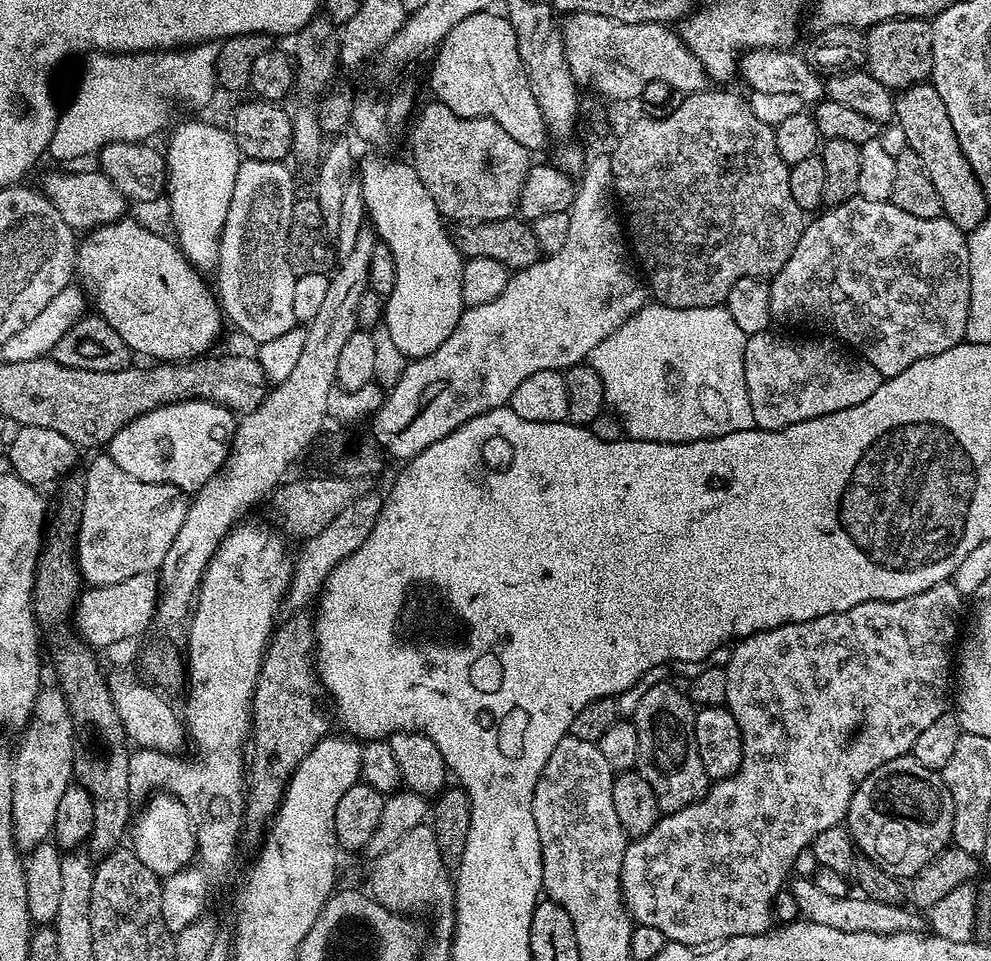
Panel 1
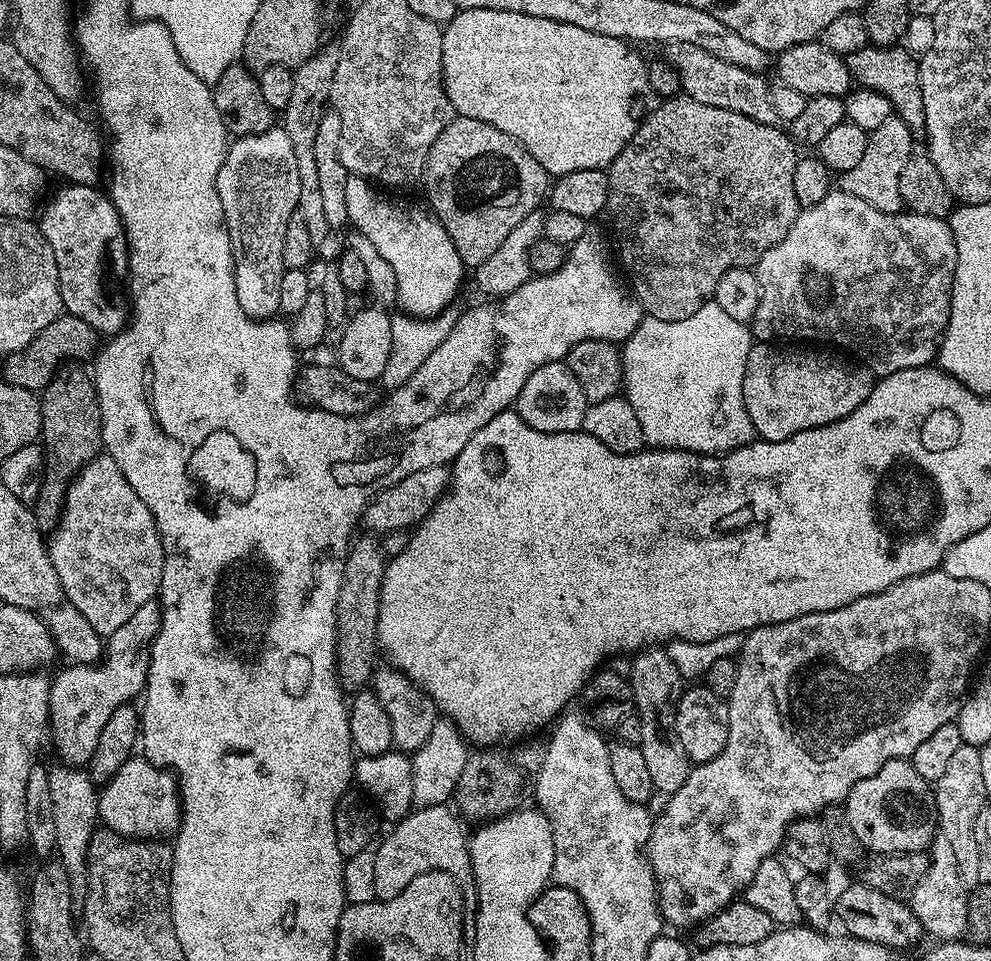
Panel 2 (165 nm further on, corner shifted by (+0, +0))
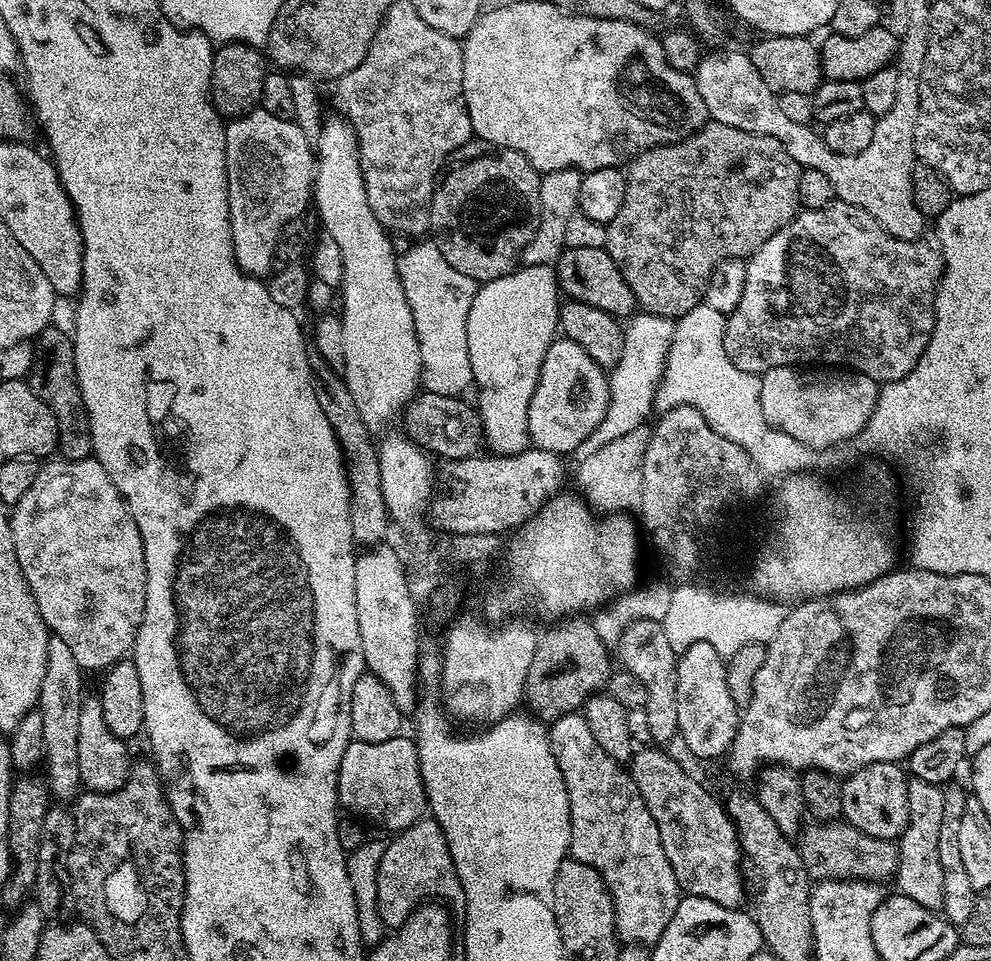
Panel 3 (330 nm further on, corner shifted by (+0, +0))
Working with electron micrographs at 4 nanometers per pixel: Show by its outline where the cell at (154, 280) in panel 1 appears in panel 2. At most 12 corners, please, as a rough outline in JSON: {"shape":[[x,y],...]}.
{"shape":[[71,182],[38,217],[63,311],[97,334],[124,329],[104,263],[120,215]]}

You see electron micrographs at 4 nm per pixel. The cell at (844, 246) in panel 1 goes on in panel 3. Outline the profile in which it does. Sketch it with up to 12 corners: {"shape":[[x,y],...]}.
{"shape":[[835,199],[747,257],[738,370],[922,358],[939,247]]}

